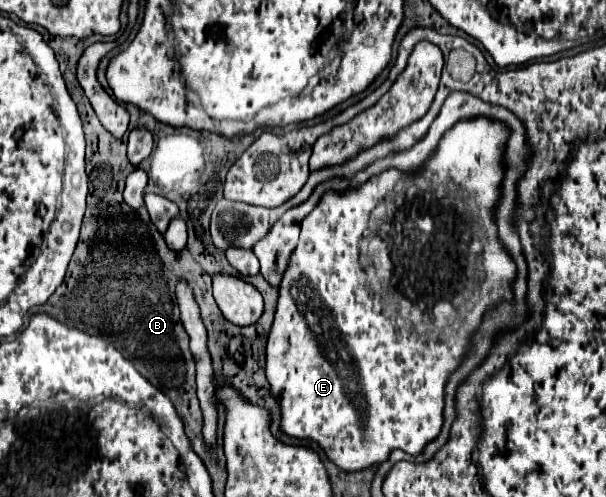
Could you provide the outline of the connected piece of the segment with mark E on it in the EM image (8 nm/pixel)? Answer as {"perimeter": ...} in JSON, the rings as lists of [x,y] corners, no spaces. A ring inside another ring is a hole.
{"perimeter":[[[472,117],[472,119],[470,119],[470,121],[466,121],[466,119],[462,119],[462,121],[458,121],[458,123],[456,123],[456,125],[452,125],[452,127],[450,127],[450,129],[448,129],[448,131],[446,131],[446,133],[444,133],[444,137],[442,137],[442,139],[440,139],[440,143],[438,143],[438,147],[436,147],[436,151],[434,151],[434,155],[432,155],[432,157],[430,157],[430,159],[428,159],[428,161],[426,161],[426,163],[428,163],[428,173],[424,173],[424,169],[420,169],[420,171],[416,171],[416,173],[400,173],[400,171],[398,171],[398,169],[386,169],[386,171],[384,171],[384,173],[380,173],[380,175],[376,175],[376,177],[372,177],[372,179],[368,179],[368,181],[366,181],[366,183],[362,183],[362,185],[358,185],[358,187],[356,187],[356,189],[354,189],[354,187],[350,187],[350,189],[346,189],[346,191],[340,191],[340,193],[338,193],[338,191],[332,191],[332,189],[330,189],[330,191],[326,191],[326,193],[324,193],[324,195],[322,195],[322,199],[320,199],[320,201],[318,201],[318,205],[316,205],[316,207],[314,207],[314,209],[312,209],[312,213],[310,213],[310,215],[306,215],[306,217],[304,217],[304,219],[302,219],[302,223],[300,223],[300,239],[298,239],[298,245],[296,245],[296,249],[294,249],[294,251],[292,251],[292,255],[290,255],[290,261],[288,261],[288,269],[286,269],[286,273],[284,273],[284,277],[282,277],[282,283],[280,283],[280,297],[278,297],[278,305],[276,305],[276,315],[274,315],[274,323],[272,323],[272,327],[270,327],[270,333],[268,333],[268,343],[266,343],[266,379],[268,379],[268,383],[270,383],[270,393],[272,393],[272,397],[274,397],[274,399],[276,399],[276,401],[278,401],[278,403],[280,403],[280,411],[282,411],[282,417],[280,417],[280,431],[282,431],[282,433],[284,433],[284,435],[288,435],[288,437],[294,437],[294,439],[306,439],[306,441],[314,441],[314,443],[316,443],[316,445],[318,445],[318,447],[320,447],[320,449],[322,449],[322,451],[324,451],[324,453],[326,453],[326,457],[328,457],[328,459],[330,459],[330,461],[332,461],[332,463],[334,463],[334,465],[336,465],[336,467],[338,467],[338,469],[342,469],[342,471],[362,471],[362,469],[368,469],[368,467],[372,467],[372,465],[380,465],[380,463],[384,463],[384,461],[388,461],[388,457],[390,457],[390,453],[392,453],[392,451],[394,451],[394,449],[402,449],[402,451],[404,451],[404,453],[408,453],[408,455],[414,455],[414,457],[416,457],[416,455],[422,455],[422,453],[424,453],[424,449],[426,449],[426,445],[428,445],[428,443],[430,443],[430,441],[434,441],[434,439],[436,439],[436,437],[438,437],[438,435],[440,435],[440,431],[442,431],[442,425],[444,425],[444,387],[446,387],[446,383],[448,383],[448,379],[450,379],[450,375],[452,375],[452,373],[454,373],[454,371],[456,371],[456,369],[458,369],[458,367],[460,367],[460,365],[462,365],[462,361],[464,361],[464,359],[466,359],[466,355],[468,355],[468,353],[470,353],[470,340],[468,340],[468,339],[471,339],[471,337],[472,337],[472,335],[473,335],[473,334],[474,334],[474,333],[475,333],[475,332],[476,332],[476,330],[477,330],[477,329],[478,329],[478,325],[480,325],[480,323],[482,323],[482,317],[484,317],[484,313],[486,313],[486,311],[490,311],[490,309],[494,309],[494,307],[496,307],[496,305],[500,305],[500,303],[504,303],[504,301],[512,301],[512,293],[514,293],[514,289],[512,289],[512,285],[514,285],[514,281],[516,281],[516,263],[514,263],[514,259],[512,259],[512,257],[510,257],[510,253],[508,253],[508,251],[506,251],[506,247],[504,247],[504,245],[502,245],[502,241],[500,241],[500,239],[498,239],[498,227],[496,227],[496,219],[494,219],[494,217],[496,217],[496,203],[498,203],[498,201],[500,201],[500,195],[502,195],[502,181],[504,181],[504,173],[506,173],[506,161],[504,161],[504,155],[506,155],[506,145],[508,145],[508,139],[510,139],[510,133],[508,133],[508,127],[506,127],[506,125],[502,125],[502,121],[496,121],[496,119],[488,119],[488,117]],[[424,175],[426,175],[426,177],[428,177],[428,179],[430,179],[430,181],[456,181],[456,183],[458,183],[458,185],[464,185],[464,191],[468,191],[468,193],[476,193],[476,197],[474,197],[474,201],[476,201],[476,203],[478,203],[478,209],[480,209],[480,225],[484,225],[484,235],[482,235],[482,241],[484,241],[484,247],[482,247],[482,249],[480,249],[480,253],[478,253],[478,257],[476,257],[476,255],[468,255],[468,253],[472,253],[472,251],[476,251],[476,245],[472,245],[472,237],[470,237],[470,235],[466,235],[466,233],[468,233],[468,231],[470,231],[470,227],[472,227],[472,223],[470,223],[470,221],[468,221],[468,219],[464,219],[464,215],[462,215],[462,213],[458,213],[458,209],[456,209],[456,205],[454,205],[454,199],[452,199],[452,193],[450,193],[450,191],[448,191],[448,187],[446,187],[446,185],[436,185],[436,187],[434,187],[434,185],[432,185],[432,183],[428,183],[428,187],[426,187],[426,189],[422,189],[422,187],[420,187],[420,185],[422,185],[422,183],[424,183],[424,181],[428,181],[428,179],[426,179],[426,177],[424,177]],[[388,317],[402,317],[402,319],[404,319],[404,323],[406,323],[406,327],[408,327],[408,329],[418,329],[418,327],[420,327],[420,325],[426,325],[426,321],[428,321],[428,329],[426,329],[426,331],[434,331],[434,333],[440,333],[440,331],[442,331],[442,329],[446,329],[446,327],[452,327],[452,325],[454,325],[454,319],[456,319],[456,329],[454,329],[454,331],[452,331],[452,335],[450,335],[450,339],[448,339],[448,343],[438,343],[438,341],[428,341],[428,339],[424,339],[424,337],[418,337],[418,335],[406,335],[406,333],[396,333],[396,329],[394,329],[394,325],[390,325],[390,319],[388,319]]]}

